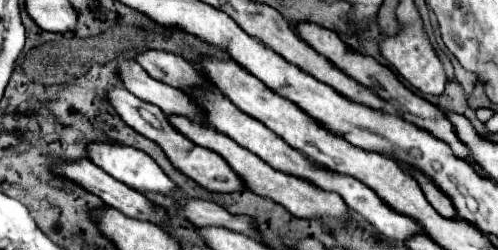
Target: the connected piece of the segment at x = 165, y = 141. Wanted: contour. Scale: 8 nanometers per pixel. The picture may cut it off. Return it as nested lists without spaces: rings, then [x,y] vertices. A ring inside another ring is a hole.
[[[116,85],[106,89],[106,99],[110,101],[110,105],[118,113],[118,117],[128,127],[132,127],[140,135],[148,137],[150,141],[154,141],[166,153],[166,157],[174,165],[174,169],[178,169],[180,173],[184,173],[186,177],[196,181],[200,187],[204,187],[212,193],[232,193],[232,191],[242,191],[244,189],[244,183],[238,179],[238,175],[228,167],[228,163],[220,155],[216,155],[214,151],[208,151],[200,145],[194,145],[190,139],[186,139],[184,135],[174,131],[174,127],[170,127],[170,123],[166,123],[166,115],[162,113],[160,107],[156,107],[152,103],[146,103],[146,101],[140,101],[130,91],[126,91],[124,87],[116,87]]]

